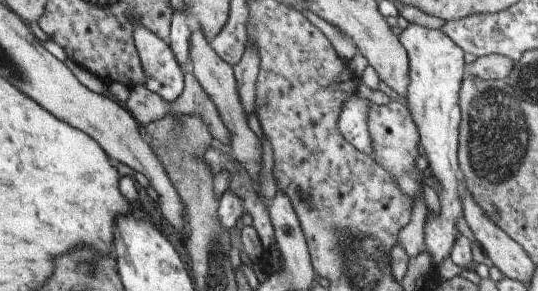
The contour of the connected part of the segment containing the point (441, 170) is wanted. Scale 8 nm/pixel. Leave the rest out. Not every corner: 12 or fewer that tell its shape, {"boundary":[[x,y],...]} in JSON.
{"boundary":[[408,23],[406,107],[441,185],[426,212],[434,271],[460,216],[458,90],[464,52],[440,29]]}

